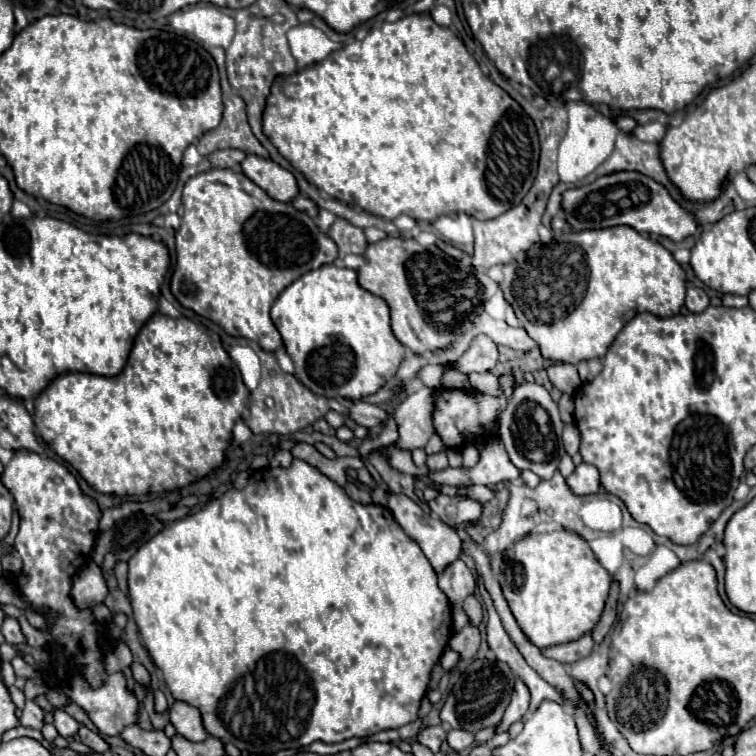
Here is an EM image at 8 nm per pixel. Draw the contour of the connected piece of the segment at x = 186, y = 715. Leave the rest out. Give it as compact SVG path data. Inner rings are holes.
M174 702L168 712L170 712L170 722L176 728L176 732L188 738L190 742L202 742L208 736L202 726L200 712L194 706L186 702Z

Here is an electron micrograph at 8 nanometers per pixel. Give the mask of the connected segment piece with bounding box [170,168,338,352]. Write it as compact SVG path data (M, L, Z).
M214 168L192 176L184 186L182 206L182 224L176 232L176 268L170 282L176 300L184 308L216 322L230 336L254 340L266 352L282 348L282 336L270 320L270 308L280 292L298 280L298 276L316 270L322 264L332 264L338 258L334 240L320 232L308 214L270 198L244 174L232 170Z

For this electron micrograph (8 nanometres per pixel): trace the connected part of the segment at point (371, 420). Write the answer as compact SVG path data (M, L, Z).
M356 400L356 402L352 402L352 406L350 406L350 418L352 418L356 424L360 424L360 426L374 428L376 424L388 422L390 416L388 416L388 414L384 412L384 408L380 408L380 406L374 406L374 404Z

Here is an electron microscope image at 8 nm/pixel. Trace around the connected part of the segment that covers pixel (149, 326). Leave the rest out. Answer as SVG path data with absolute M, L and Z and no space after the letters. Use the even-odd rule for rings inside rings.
M154 314L140 330L140 334L136 336L136 342L134 342L134 348L130 352L130 358L128 358L128 364L126 368L114 376L114 378L104 378L104 376L92 376L92 374L80 374L80 372L74 372L74 374L64 374L64 376L58 376L54 382L48 384L48 388L34 400L34 424L36 428L40 430L40 436L42 440L62 458L66 460L68 464L72 464L78 474L96 490L96 492L102 492L102 494L118 494L118 496L142 496L149 493L161 493L164 490L180 490L200 478L204 478L206 474L210 474L212 470L216 470L218 466L222 466L224 462L224 452L230 444L230 438L232 438L232 428L234 428L234 422L242 416L244 408L246 408L246 402L250 398L250 392L248 388L244 386L242 382L242 376L240 376L240 370L238 366L230 360L230 356L226 354L226 350L222 348L220 342L214 342L210 338L210 334L206 332L204 326L198 326L194 324L192 320L188 318L170 318L170 316L164 316L164 314Z

